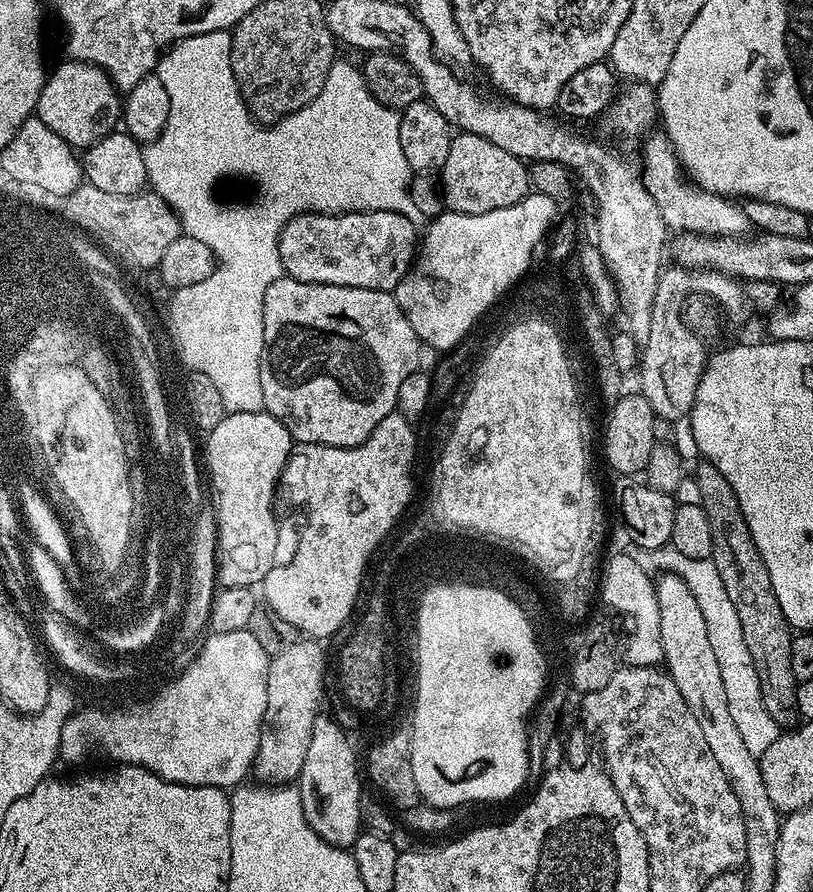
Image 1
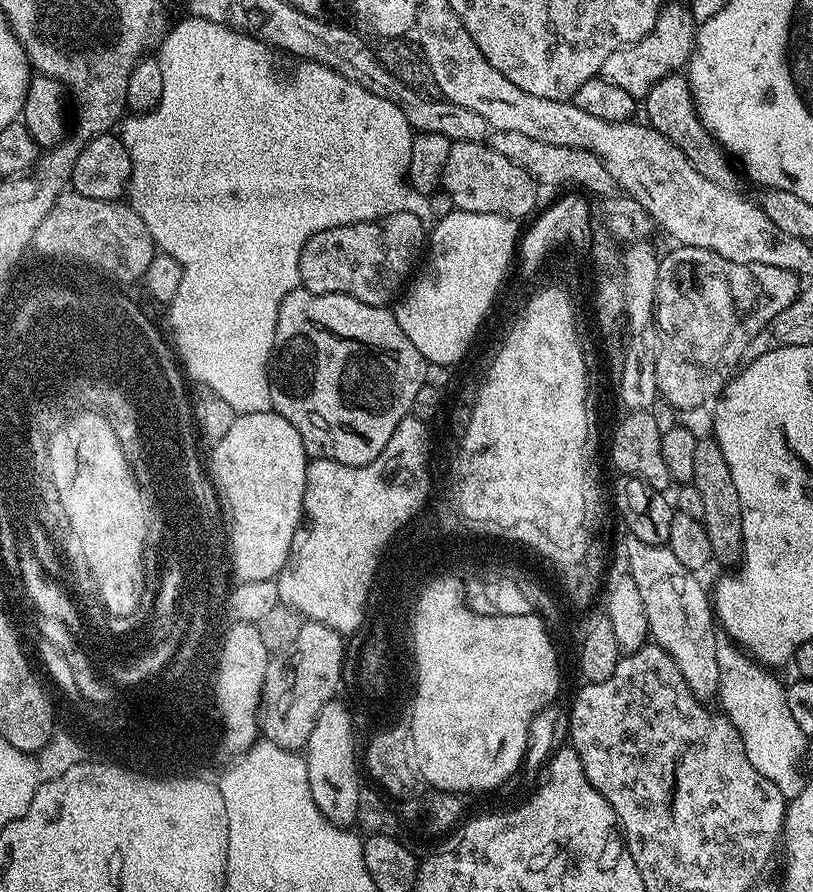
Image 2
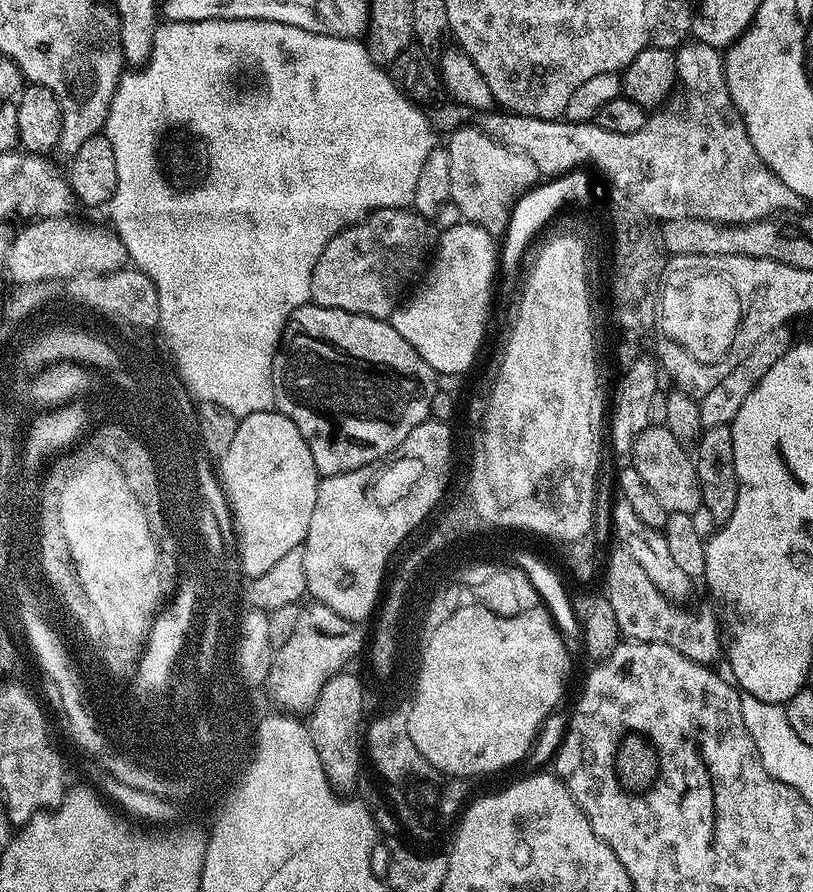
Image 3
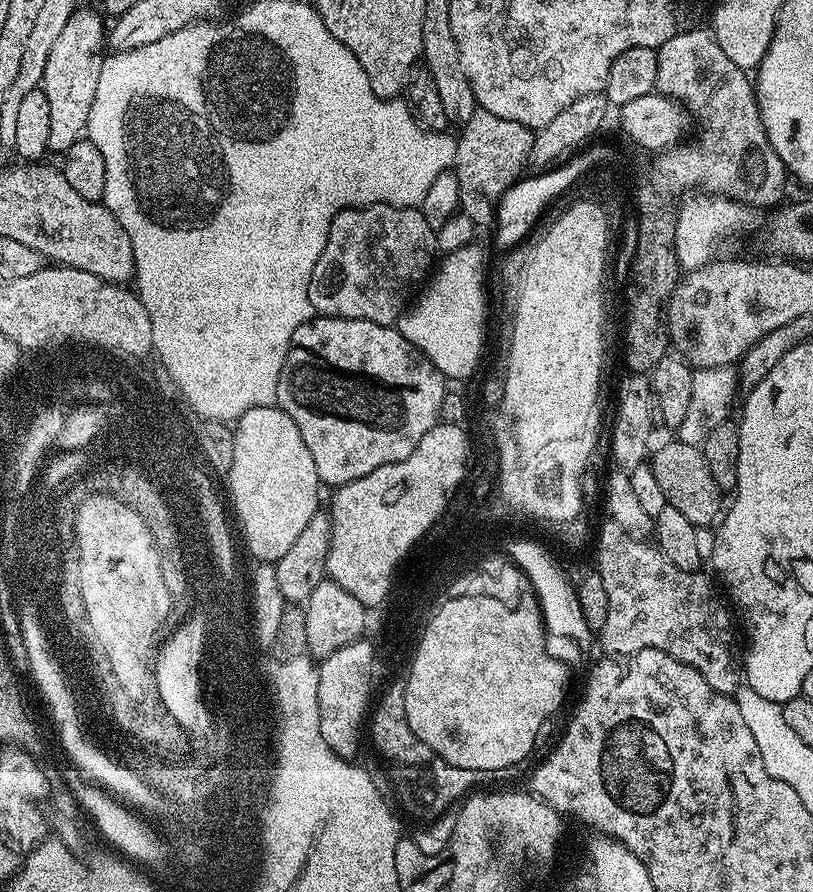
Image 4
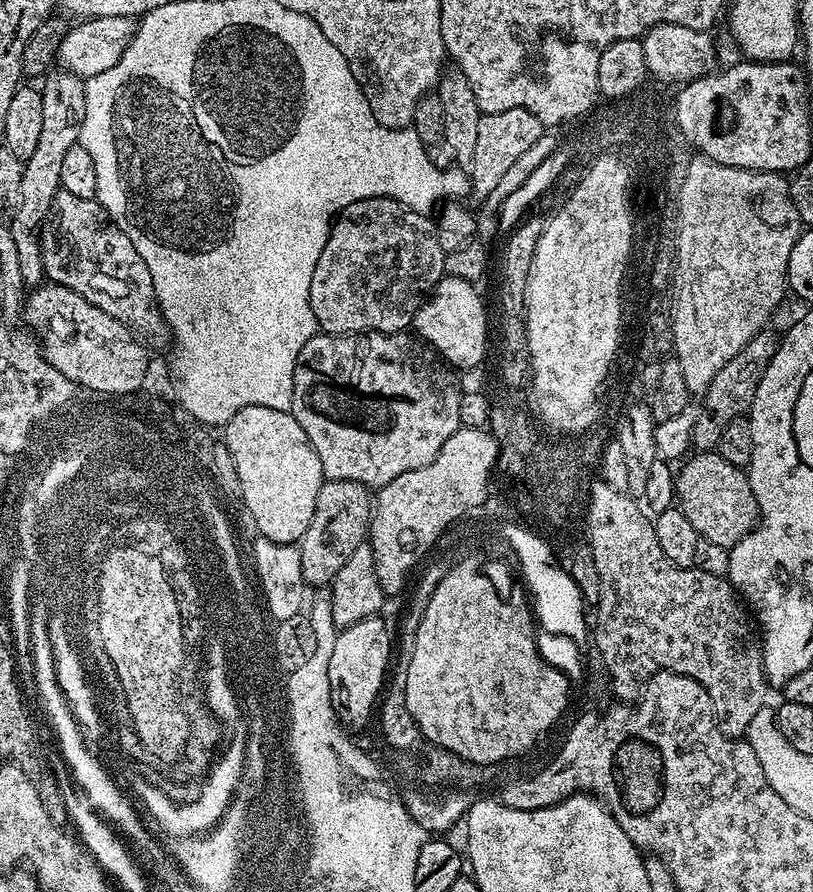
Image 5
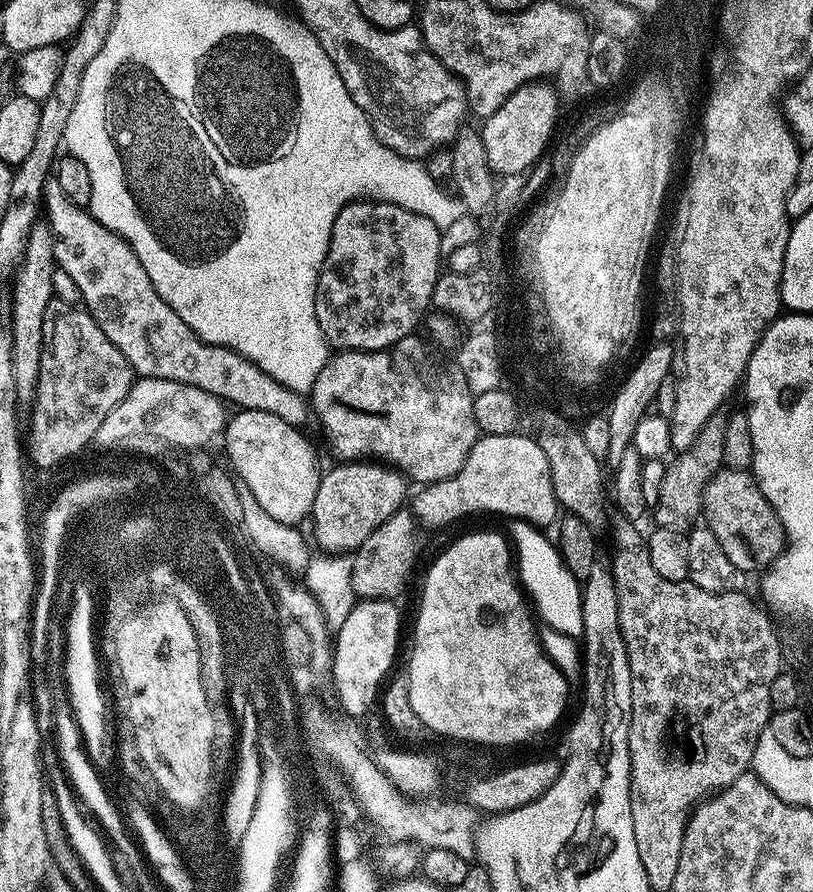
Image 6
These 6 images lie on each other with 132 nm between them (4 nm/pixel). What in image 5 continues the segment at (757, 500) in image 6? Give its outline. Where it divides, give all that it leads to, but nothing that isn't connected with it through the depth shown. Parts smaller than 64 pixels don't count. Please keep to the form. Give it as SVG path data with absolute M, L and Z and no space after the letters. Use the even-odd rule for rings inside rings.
M716 450L696 452L680 466L680 472L678 468L675 473L675 503L680 512L690 518L690 526L694 526L700 538L709 539L715 545L726 549L733 548L745 534L756 527L760 519L758 502L754 498L747 471L726 462L726 458L722 458Z

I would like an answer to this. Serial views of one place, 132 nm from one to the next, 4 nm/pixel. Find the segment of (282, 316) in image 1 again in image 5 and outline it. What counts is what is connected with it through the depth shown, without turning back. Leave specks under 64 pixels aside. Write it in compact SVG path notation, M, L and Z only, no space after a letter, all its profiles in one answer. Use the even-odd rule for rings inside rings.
M352 332L349 336L329 336L327 334L317 334L302 346L302 350L296 359L294 366L294 386L292 387L292 417L306 430L306 438L318 454L318 462L322 462L322 470L325 477L330 480L345 480L346 482L358 482L369 490L379 490L386 486L398 474L406 474L410 470L418 470L434 460L438 450L442 450L446 438L454 434L462 427L458 418L458 402L460 401L460 385L458 376L449 365L441 360L438 353L428 344L425 344L419 336L402 332Z

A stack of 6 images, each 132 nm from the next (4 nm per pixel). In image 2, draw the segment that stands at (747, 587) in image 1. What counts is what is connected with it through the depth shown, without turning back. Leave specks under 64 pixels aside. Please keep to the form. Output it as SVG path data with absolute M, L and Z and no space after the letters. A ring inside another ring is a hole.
M714 438L697 439L694 446L694 478L691 483L703 501L704 529L710 538L713 561L717 565L739 565L744 554L742 502L738 502L738 489L734 486L734 478L730 478L730 466L726 466L722 446L718 446Z

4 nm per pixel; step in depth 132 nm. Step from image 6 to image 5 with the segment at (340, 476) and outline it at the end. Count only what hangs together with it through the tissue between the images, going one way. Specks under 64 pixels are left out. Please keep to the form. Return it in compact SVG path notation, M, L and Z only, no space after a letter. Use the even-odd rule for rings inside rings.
M325 479L318 490L318 498L314 506L314 518L310 518L310 526L306 534L298 541L300 549L300 576L305 585L316 588L331 585L338 570L365 543L368 522L372 518L373 497L369 489L358 482Z

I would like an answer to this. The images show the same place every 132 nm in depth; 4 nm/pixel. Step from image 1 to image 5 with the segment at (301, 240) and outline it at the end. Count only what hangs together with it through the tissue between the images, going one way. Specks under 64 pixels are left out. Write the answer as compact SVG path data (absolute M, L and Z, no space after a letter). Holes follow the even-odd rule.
M375 196L354 202L342 209L332 222L332 229L326 238L326 246L322 246L322 254L318 254L318 266L314 266L314 278L310 278L310 306L314 310L317 329L329 336L349 336L352 332L402 332L413 327L418 310L424 305L428 295L436 289L436 283L444 279L444 257L446 253L438 246L438 234L435 223L425 213L415 212L402 206L389 196Z

